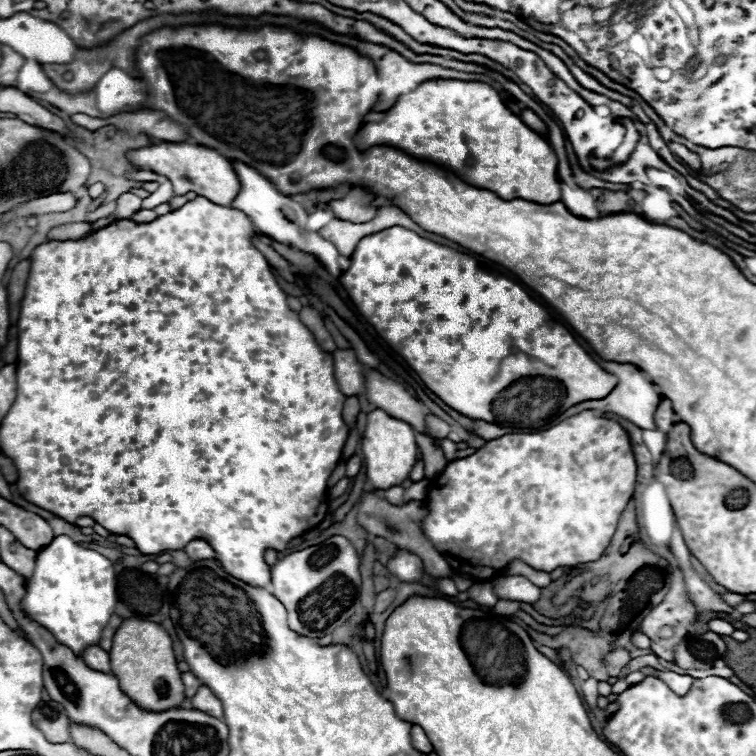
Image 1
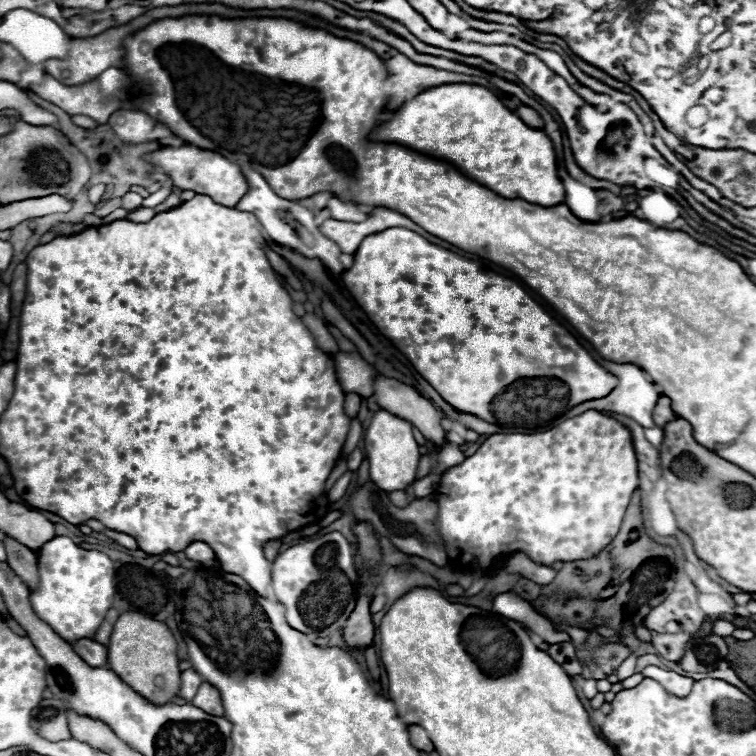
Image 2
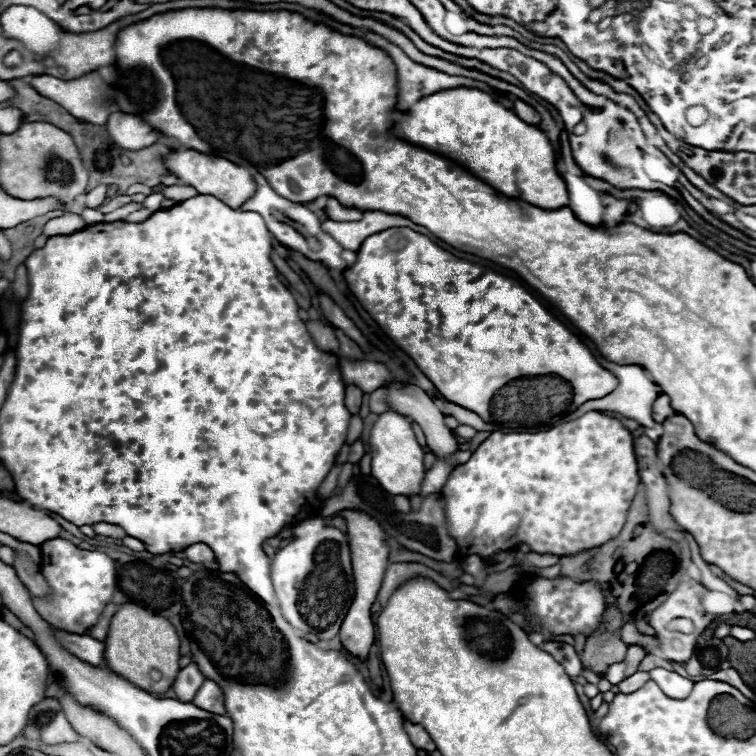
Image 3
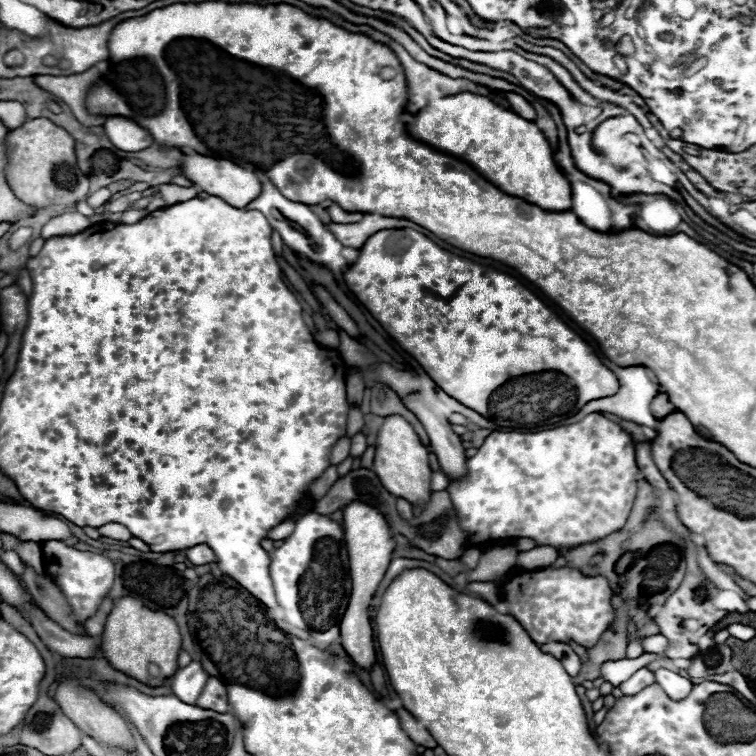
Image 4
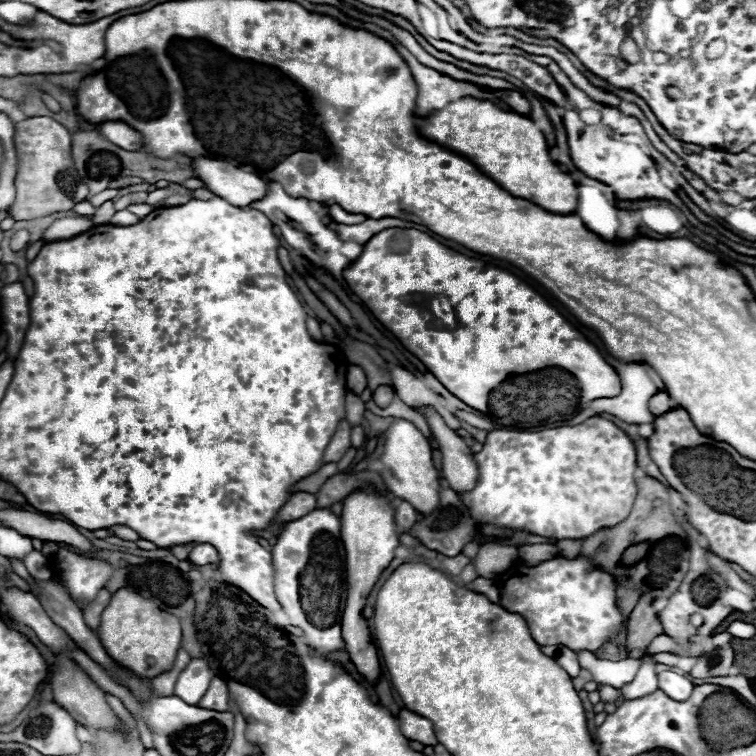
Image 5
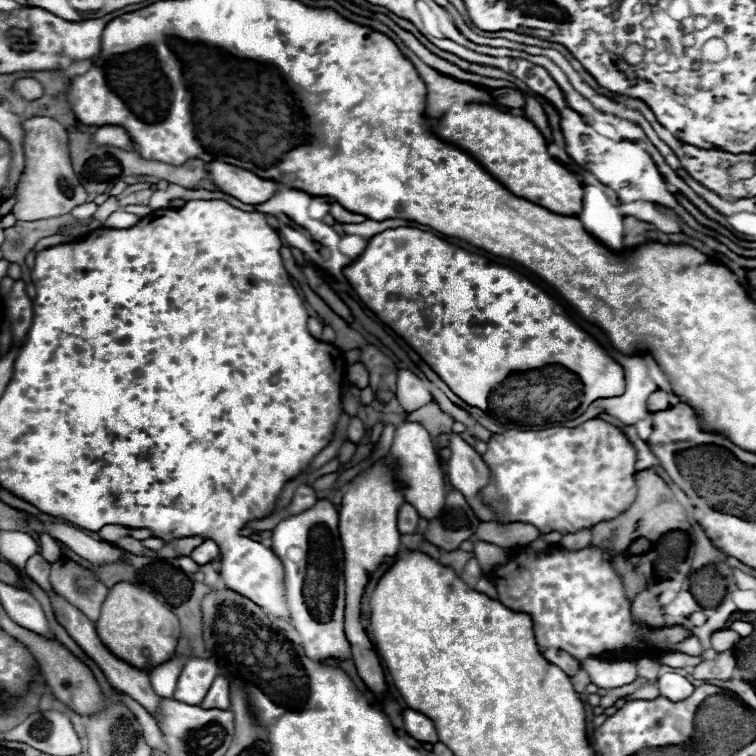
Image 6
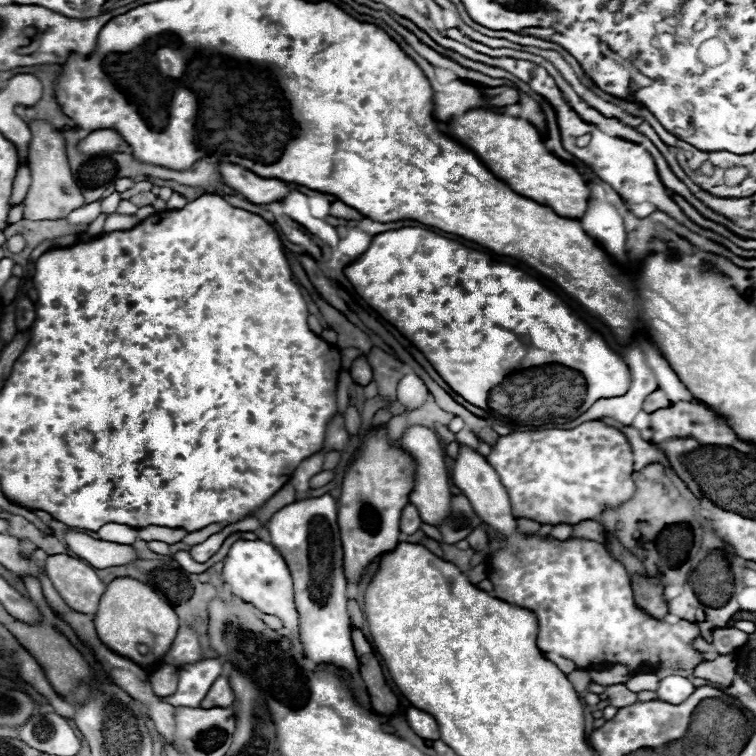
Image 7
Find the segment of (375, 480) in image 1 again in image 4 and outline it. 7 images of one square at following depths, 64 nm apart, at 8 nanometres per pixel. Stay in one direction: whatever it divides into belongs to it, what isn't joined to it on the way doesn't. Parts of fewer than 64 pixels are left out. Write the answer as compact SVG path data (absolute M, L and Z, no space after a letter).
M386 416L384 424L376 438L376 456L372 470L378 474L382 486L400 498L406 498L414 506L426 506L430 502L430 478L432 468L428 464L428 448L420 442L418 434L414 432L412 424L406 422L402 416Z

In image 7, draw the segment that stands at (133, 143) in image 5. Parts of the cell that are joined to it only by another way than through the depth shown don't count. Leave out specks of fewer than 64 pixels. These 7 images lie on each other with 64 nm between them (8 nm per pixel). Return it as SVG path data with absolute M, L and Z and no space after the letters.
M94 130L86 138L78 142L78 152L86 156L94 156L100 152L130 152L130 146L122 140L122 136L114 130Z

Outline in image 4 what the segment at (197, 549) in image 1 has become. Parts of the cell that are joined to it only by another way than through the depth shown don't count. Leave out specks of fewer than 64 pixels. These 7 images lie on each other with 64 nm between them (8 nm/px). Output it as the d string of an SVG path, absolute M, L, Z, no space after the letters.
M196 544L192 548L186 548L186 558L194 564L194 566L202 566L202 564L210 564L210 546L208 544Z

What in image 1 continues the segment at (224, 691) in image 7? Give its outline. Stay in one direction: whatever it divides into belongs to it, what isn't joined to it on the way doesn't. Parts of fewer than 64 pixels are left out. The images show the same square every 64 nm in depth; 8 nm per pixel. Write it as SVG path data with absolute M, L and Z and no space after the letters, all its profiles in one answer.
M204 684L198 688L196 696L192 698L192 706L202 710L202 712L206 712L206 714L214 714L214 718L222 718L222 704L220 704L220 700Z

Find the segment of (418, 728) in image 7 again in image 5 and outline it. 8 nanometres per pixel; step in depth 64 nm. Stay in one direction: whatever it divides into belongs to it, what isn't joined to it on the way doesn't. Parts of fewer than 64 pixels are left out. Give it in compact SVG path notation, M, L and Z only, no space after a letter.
M406 708L400 710L400 728L402 728L402 734L410 740L418 740L426 746L438 744L432 722L414 714L414 712L410 712L410 710L406 710Z

